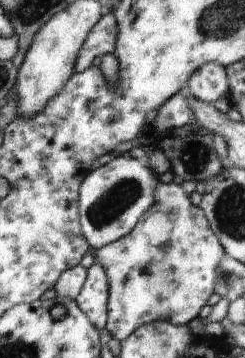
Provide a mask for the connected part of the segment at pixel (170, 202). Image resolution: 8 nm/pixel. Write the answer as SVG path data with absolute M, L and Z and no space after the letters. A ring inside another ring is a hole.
M178 180L163 183L163 187L159 187L159 207L155 207L151 215L147 215L139 227L135 226L131 235L94 252L97 263L105 269L108 281L107 331L117 341L125 342L139 326L146 323L161 320L178 326L187 325L199 315L213 295L218 266L225 255L226 251L210 227L205 212L191 203L191 197L185 193L181 183Z

